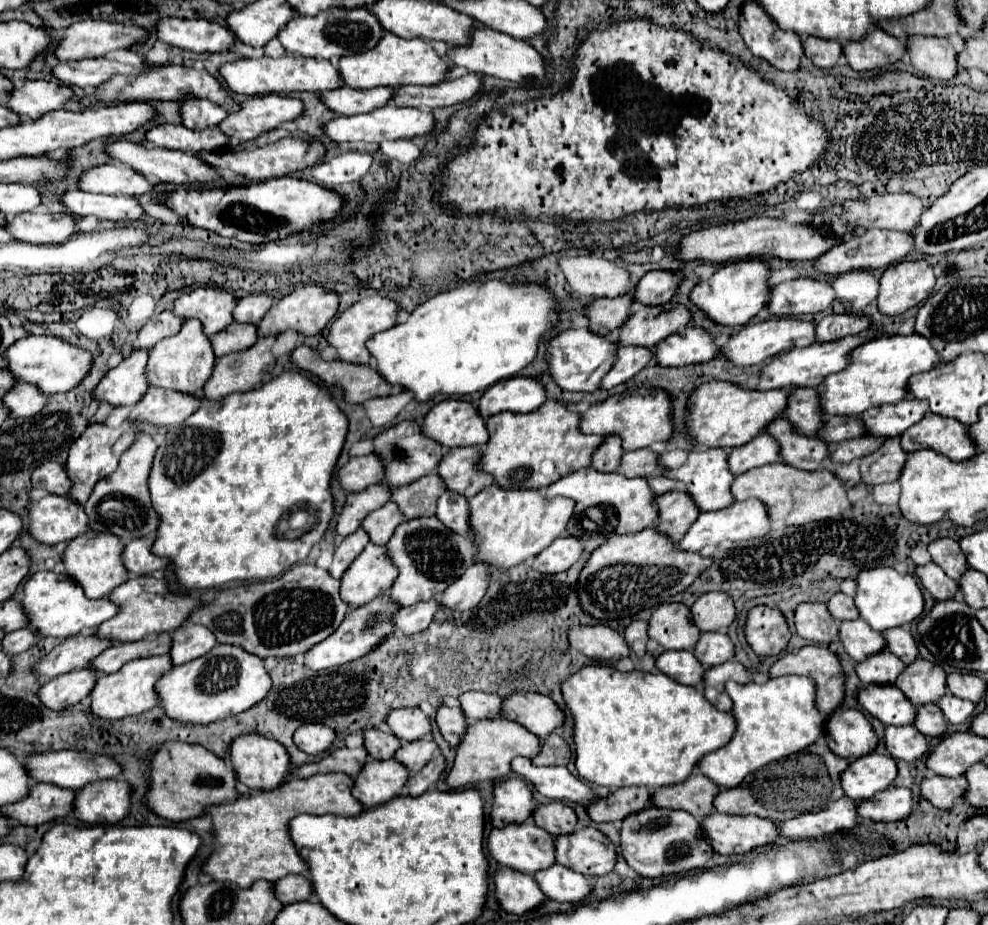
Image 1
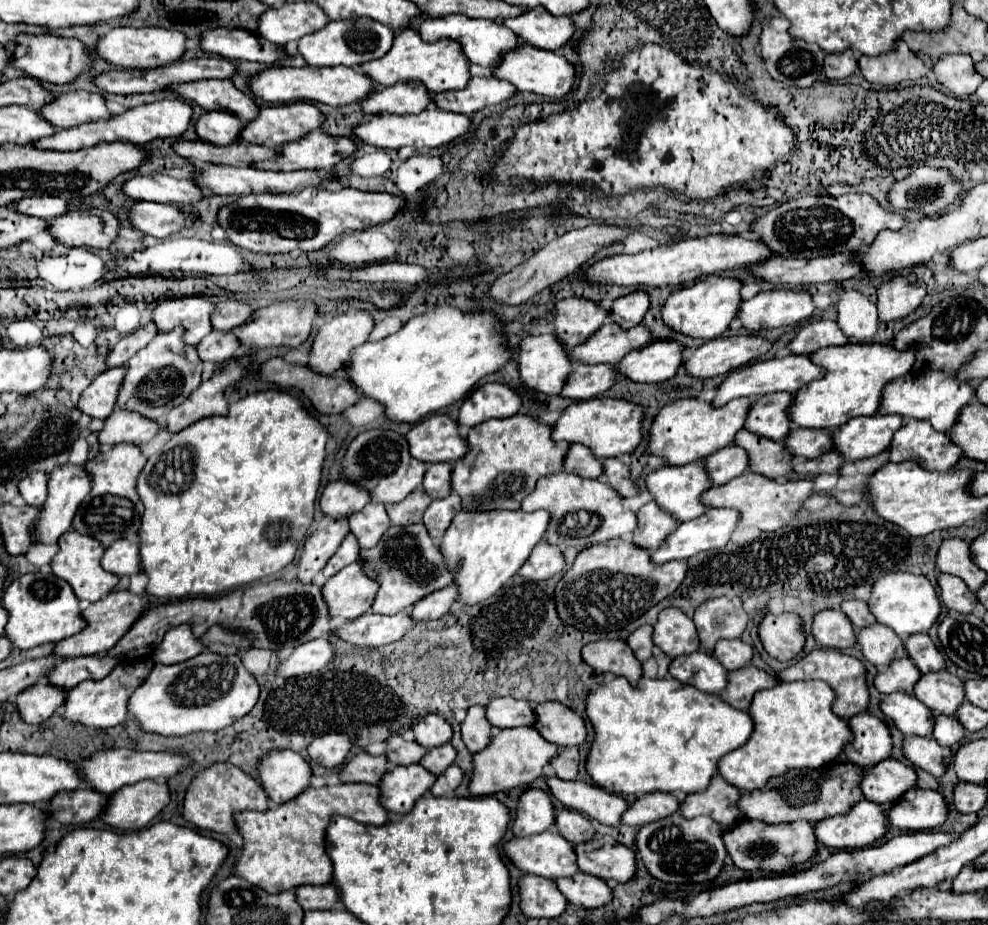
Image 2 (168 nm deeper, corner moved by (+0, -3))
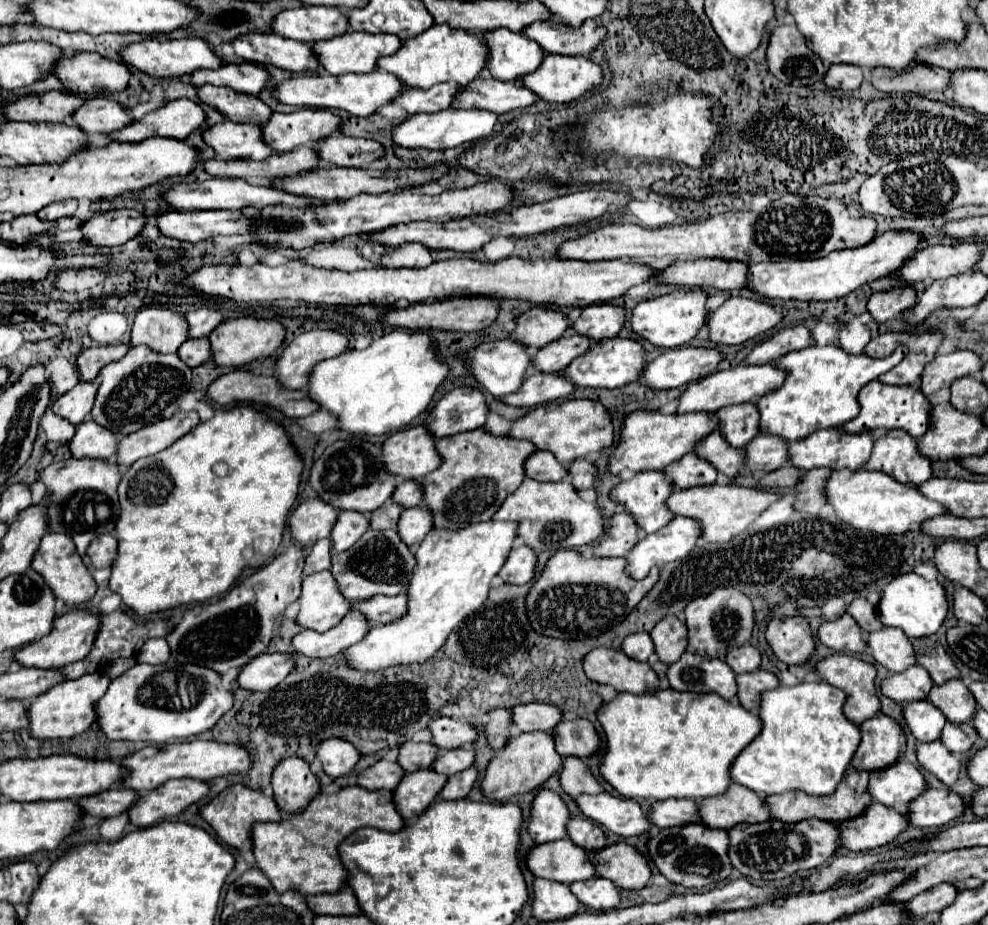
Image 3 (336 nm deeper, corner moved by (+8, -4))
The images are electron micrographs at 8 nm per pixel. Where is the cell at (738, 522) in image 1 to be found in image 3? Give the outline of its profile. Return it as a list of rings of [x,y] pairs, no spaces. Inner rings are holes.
[[[674,517],[670,525],[658,533],[642,537],[634,549],[626,555],[626,575],[632,579],[644,579],[650,567],[666,565],[670,561],[686,557],[696,545],[702,527],[698,521],[688,517]]]

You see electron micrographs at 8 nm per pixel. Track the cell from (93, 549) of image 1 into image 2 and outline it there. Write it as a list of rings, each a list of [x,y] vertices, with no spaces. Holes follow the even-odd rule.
[[[68,532],[68,534],[62,534],[58,538],[58,544],[60,544],[60,550],[52,560],[52,572],[58,578],[66,580],[74,588],[74,592],[80,600],[96,602],[116,588],[118,576],[114,576],[102,568],[102,552],[106,548],[98,540],[84,536],[84,534],[78,534],[78,532]]]

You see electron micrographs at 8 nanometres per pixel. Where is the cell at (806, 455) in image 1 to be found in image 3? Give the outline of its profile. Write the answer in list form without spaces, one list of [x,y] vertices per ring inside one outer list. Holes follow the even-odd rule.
[[[714,431],[710,435],[706,435],[702,441],[698,441],[698,445],[694,445],[692,449],[698,457],[702,457],[704,461],[710,461],[710,465],[714,465],[714,469],[718,473],[724,473],[728,477],[734,477],[742,471],[742,467],[746,465],[742,449],[734,449],[730,445],[726,445],[726,439]]]

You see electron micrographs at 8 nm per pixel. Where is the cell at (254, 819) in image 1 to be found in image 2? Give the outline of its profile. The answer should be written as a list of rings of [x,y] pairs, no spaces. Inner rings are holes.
[[[338,784],[302,790],[294,800],[270,808],[266,812],[236,812],[236,830],[244,840],[234,862],[234,876],[256,884],[258,888],[278,894],[302,884],[326,884],[332,878],[332,862],[326,860],[324,830],[330,816],[342,814],[362,824],[380,826],[388,820],[388,812],[378,802],[378,786],[370,784]]]

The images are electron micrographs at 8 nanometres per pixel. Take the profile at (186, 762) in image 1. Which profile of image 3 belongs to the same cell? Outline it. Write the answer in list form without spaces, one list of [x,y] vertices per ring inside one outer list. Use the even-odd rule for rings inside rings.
[[[234,785],[220,797],[216,797],[212,803],[202,807],[202,817],[214,827],[214,831],[220,835],[220,839],[238,849],[238,851],[252,851],[252,827],[258,821],[282,821],[280,809],[274,803],[274,799],[262,795],[260,791],[252,791],[244,785]]]

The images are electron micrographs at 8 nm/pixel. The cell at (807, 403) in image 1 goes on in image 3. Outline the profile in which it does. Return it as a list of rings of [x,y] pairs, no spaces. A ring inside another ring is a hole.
[[[754,403],[728,405],[716,411],[718,431],[732,447],[744,447],[760,433],[758,409]]]

